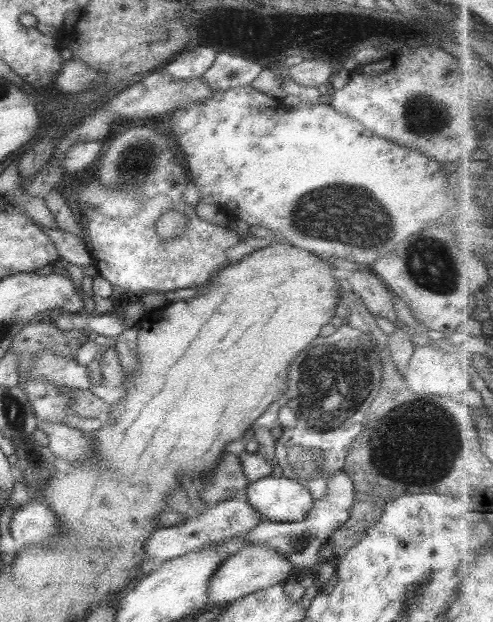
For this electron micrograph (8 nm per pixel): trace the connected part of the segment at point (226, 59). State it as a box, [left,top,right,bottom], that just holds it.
[200,51,261,92]

